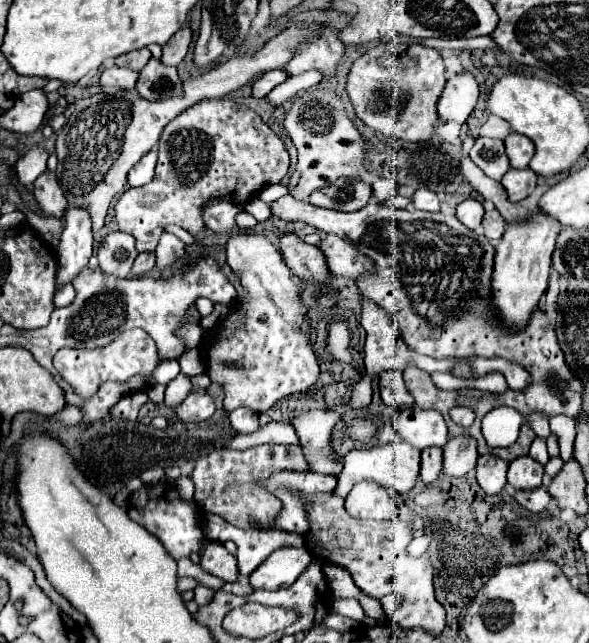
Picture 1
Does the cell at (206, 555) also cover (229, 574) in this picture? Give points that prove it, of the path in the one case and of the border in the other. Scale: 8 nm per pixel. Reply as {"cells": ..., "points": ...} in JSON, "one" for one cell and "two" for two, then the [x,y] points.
{"cells":"one","points":[[205,561]]}

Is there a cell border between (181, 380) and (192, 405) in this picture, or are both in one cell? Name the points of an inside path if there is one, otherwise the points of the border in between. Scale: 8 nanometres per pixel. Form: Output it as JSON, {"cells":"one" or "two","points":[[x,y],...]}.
{"cells":"two","points":[[172,411],[174,407],[177,407],[190,394]]}

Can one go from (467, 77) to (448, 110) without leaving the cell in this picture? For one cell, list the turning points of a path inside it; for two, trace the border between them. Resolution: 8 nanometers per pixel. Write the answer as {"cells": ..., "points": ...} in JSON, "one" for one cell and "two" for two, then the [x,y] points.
{"cells":"one","points":[[462,94]]}

